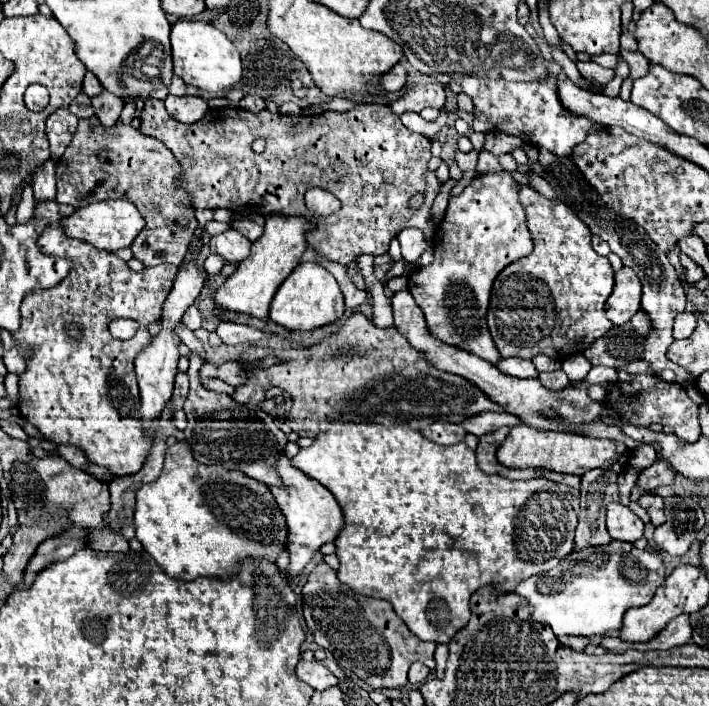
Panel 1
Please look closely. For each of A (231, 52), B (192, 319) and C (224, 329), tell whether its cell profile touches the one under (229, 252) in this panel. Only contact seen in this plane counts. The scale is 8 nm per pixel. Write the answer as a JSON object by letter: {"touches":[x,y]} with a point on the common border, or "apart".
{"A":"apart","B":"apart","C":"apart"}

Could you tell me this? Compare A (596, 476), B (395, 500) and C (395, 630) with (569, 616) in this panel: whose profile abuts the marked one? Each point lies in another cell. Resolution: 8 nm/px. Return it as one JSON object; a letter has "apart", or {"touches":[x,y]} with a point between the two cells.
{"A":{"touches":[593,546]},"B":{"touches":[543,572]},"C":"apart"}

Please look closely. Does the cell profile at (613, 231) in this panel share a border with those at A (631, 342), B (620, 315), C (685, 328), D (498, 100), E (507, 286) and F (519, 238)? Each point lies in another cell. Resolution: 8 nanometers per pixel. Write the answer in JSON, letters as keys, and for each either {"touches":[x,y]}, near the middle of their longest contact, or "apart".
{"A":{"touches":[649,331]},"B":{"touches":[640,283]},"C":{"touches":[673,323]},"D":{"touches":[555,154]},"E":{"touches":[576,215]},"F":"apart"}

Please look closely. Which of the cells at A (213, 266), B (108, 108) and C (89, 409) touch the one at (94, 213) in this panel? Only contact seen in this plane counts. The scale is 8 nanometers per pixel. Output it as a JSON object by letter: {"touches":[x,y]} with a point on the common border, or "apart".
{"A":"apart","B":"apart","C":{"touches":[84,240]}}

